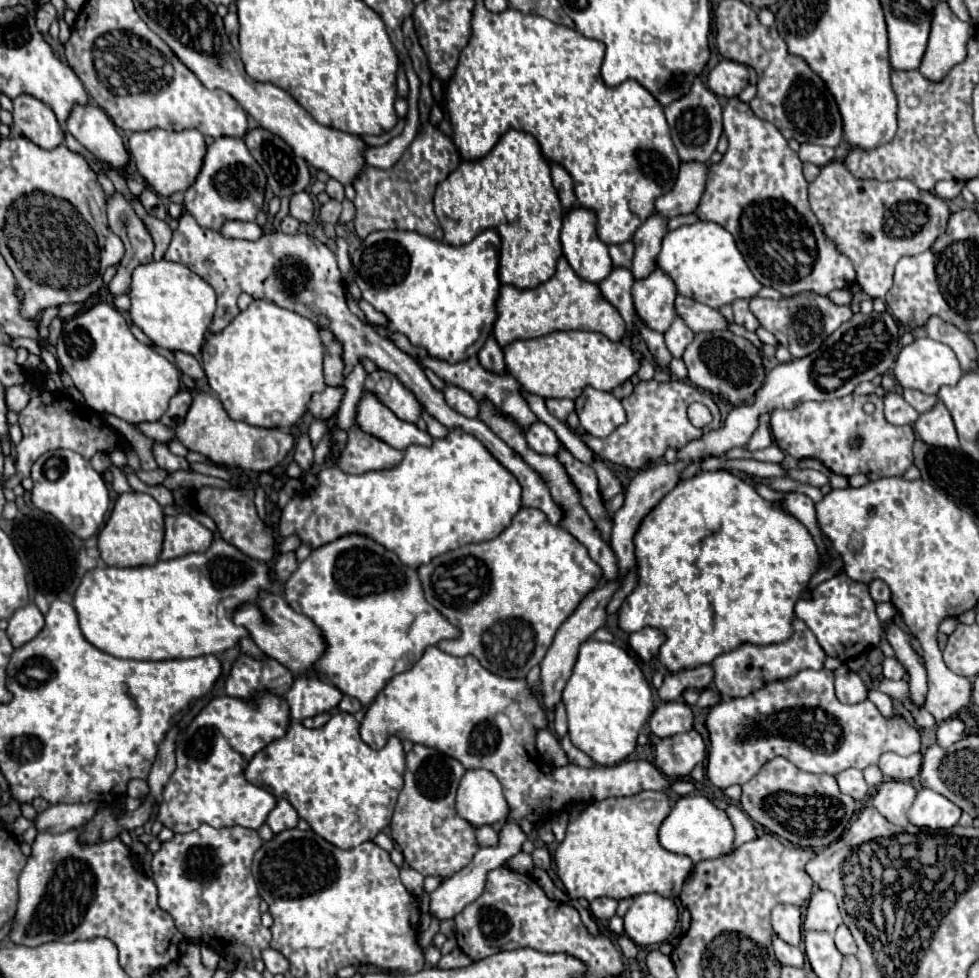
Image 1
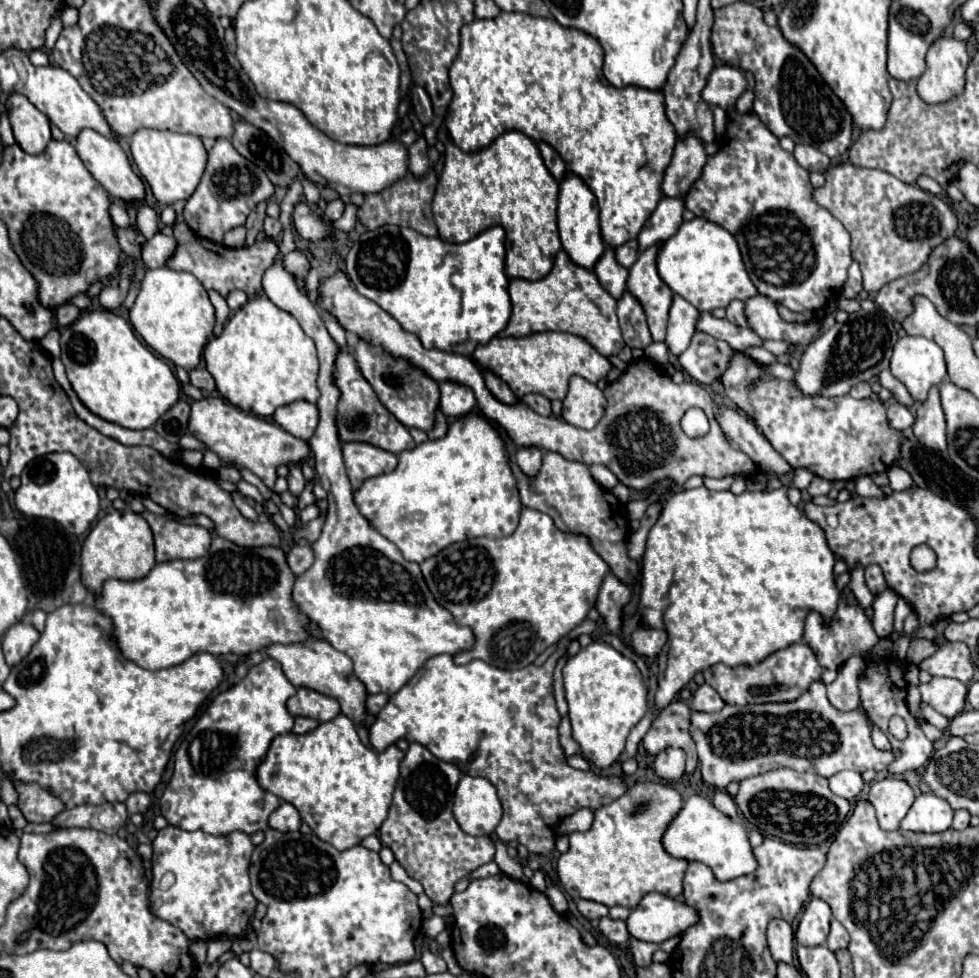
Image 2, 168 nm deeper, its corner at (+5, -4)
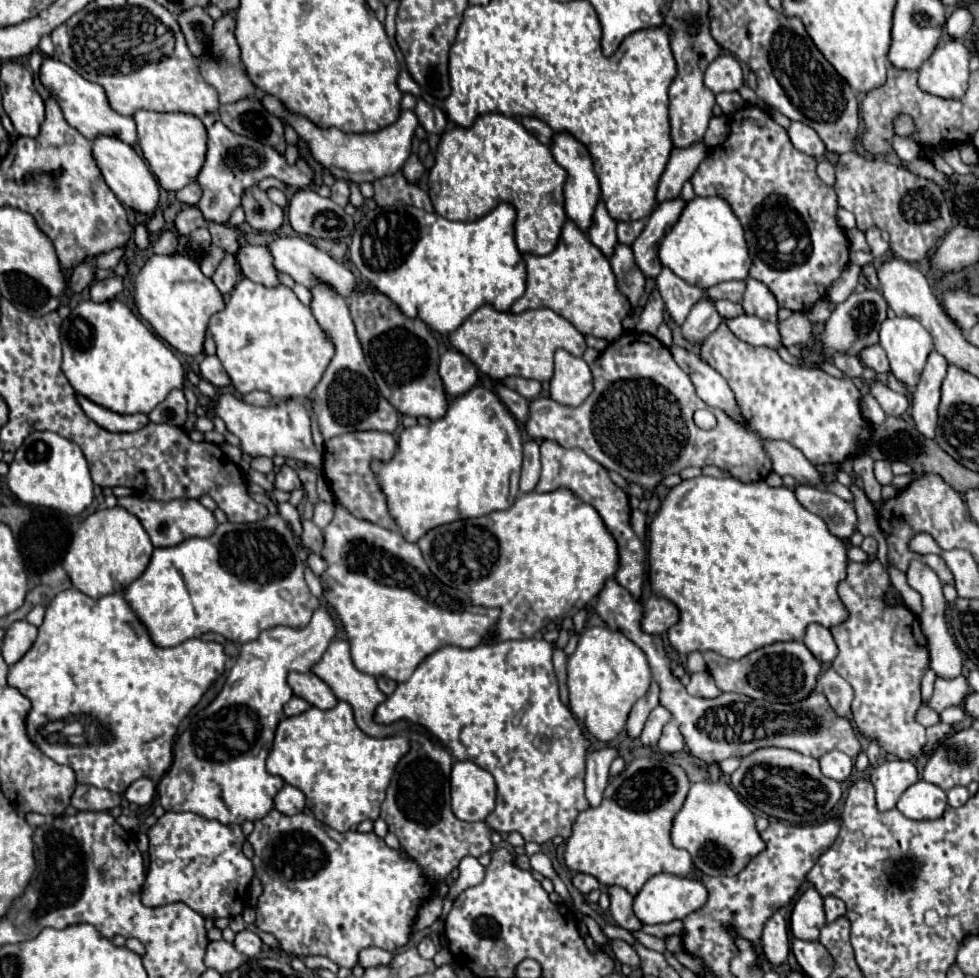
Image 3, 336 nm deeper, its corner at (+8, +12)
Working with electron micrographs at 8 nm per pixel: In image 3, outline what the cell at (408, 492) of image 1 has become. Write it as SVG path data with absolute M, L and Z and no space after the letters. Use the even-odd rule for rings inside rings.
M474 386L470 392L458 396L444 418L428 426L404 428L400 434L400 448L390 462L372 462L372 468L388 498L388 508L398 522L402 536L408 542L418 542L428 530L450 524L454 520L478 518L496 510L508 510L519 492L519 474L523 461L522 434L514 416L502 400L484 386Z

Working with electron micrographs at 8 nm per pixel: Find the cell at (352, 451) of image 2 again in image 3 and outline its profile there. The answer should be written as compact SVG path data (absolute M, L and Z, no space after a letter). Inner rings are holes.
M370 430L370 432L350 432L332 438L324 444L324 454L322 454L324 478L330 482L330 490L336 502L342 504L352 516L358 516L360 520L370 520L372 524L378 524L388 530L398 530L398 526L390 516L386 496L378 484L376 474L370 468L370 462L372 460L388 462L392 460L394 452L396 452L396 440L392 434Z

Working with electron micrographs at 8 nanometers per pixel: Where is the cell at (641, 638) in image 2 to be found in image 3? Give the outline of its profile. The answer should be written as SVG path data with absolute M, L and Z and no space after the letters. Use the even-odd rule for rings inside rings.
M650 596L644 602L644 620L642 620L644 632L664 634L678 620L680 620L680 610L670 600L660 596Z

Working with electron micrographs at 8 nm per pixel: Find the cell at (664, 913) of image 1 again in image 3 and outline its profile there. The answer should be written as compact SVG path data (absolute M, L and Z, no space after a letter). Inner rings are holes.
M662 872L652 876L644 884L640 894L634 898L634 914L644 924L662 924L662 922L686 918L690 912L696 912L698 908L702 908L706 900L708 900L708 890L698 878L682 878L682 876Z

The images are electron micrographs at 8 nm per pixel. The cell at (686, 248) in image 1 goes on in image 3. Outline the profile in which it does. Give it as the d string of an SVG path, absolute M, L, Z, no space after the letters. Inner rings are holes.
M720 196L694 198L686 204L680 220L660 242L660 262L688 284L710 288L726 280L746 280L750 270L750 254L744 228L730 204Z

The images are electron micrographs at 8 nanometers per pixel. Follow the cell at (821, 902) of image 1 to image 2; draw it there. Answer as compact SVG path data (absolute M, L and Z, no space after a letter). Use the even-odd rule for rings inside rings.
M811 898L811 902L805 906L799 928L795 932L797 944L803 946L819 946L825 944L829 934L829 922L831 922L831 908L821 898Z

